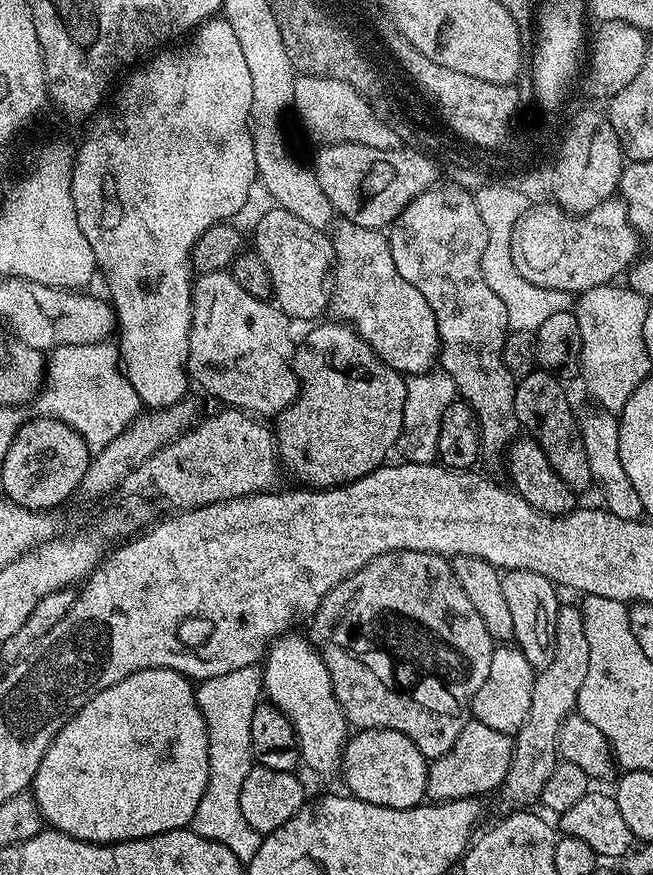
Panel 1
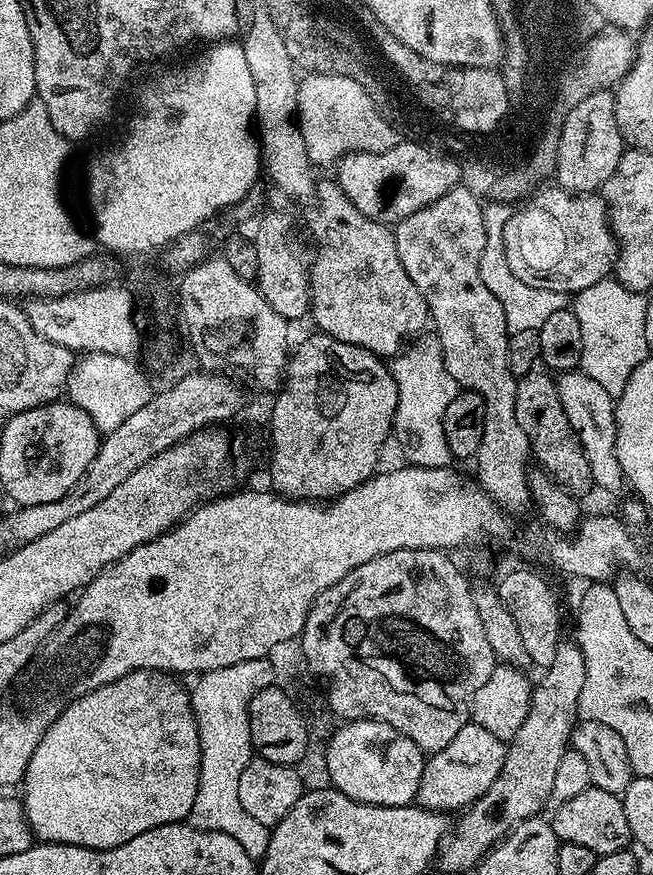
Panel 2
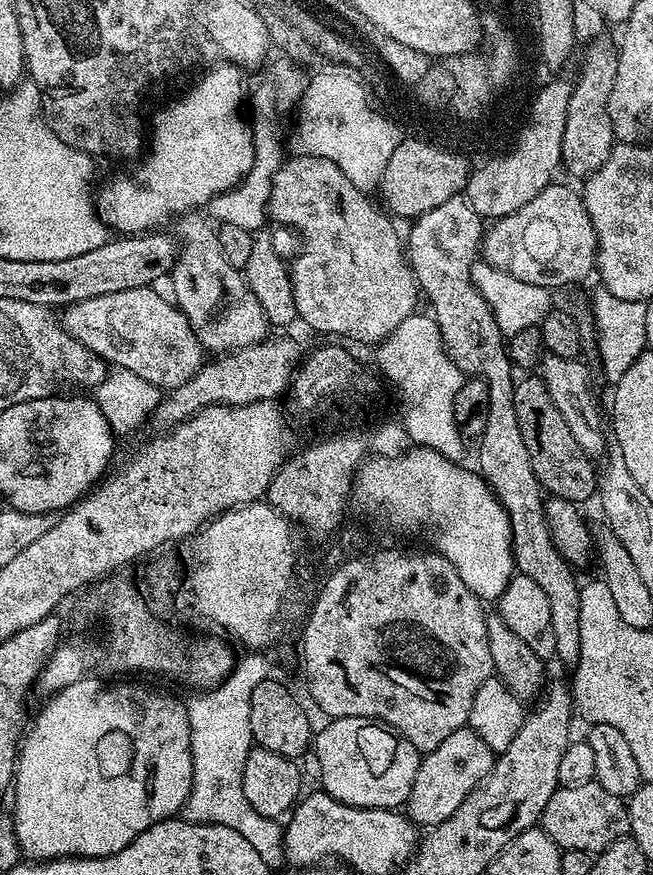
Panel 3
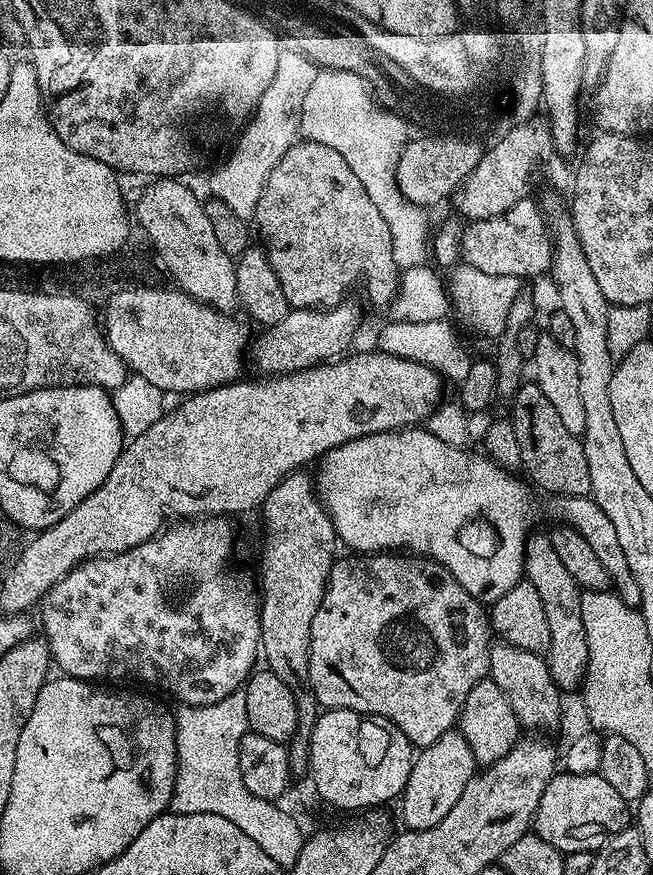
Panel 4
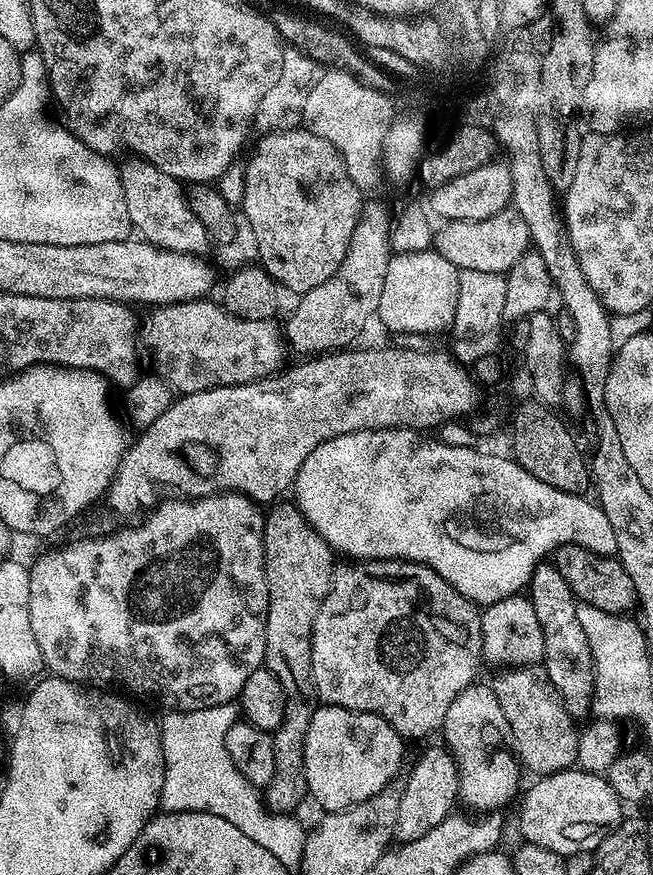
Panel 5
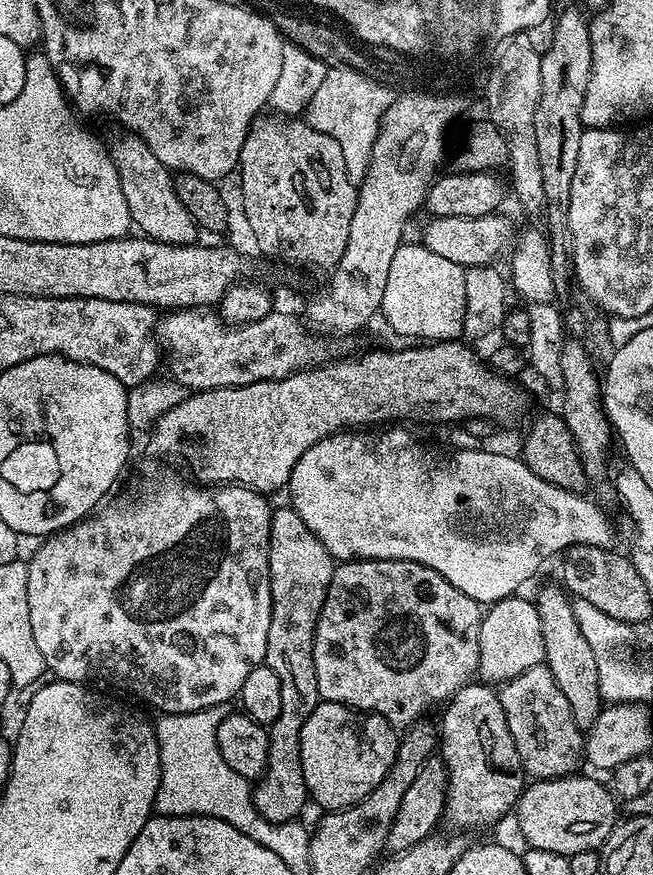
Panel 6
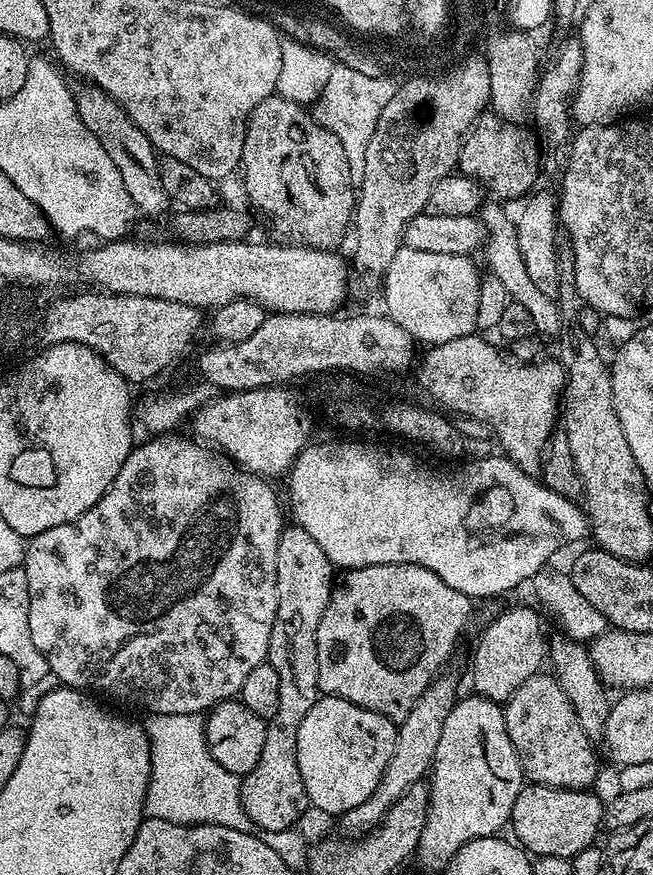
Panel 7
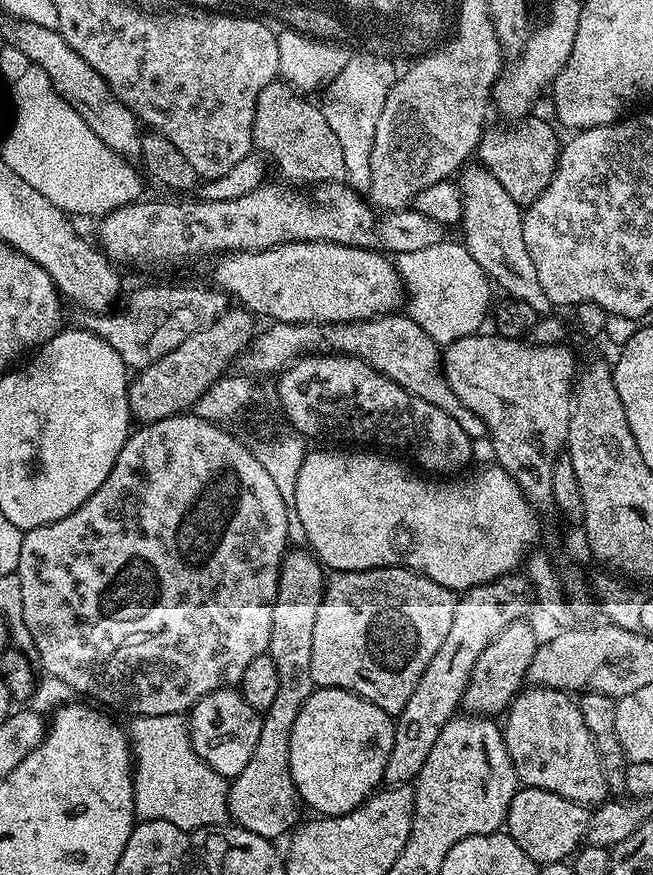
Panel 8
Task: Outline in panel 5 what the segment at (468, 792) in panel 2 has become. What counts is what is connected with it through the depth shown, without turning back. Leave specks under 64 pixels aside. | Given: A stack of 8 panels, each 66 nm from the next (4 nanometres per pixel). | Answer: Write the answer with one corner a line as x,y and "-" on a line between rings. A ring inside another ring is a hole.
447,747
428,748
420,756
420,761
412,768
408,781
402,784
400,805
398,806
398,826
396,835
401,841
422,838
438,826
447,816
453,815
452,808
460,796
460,770
456,758

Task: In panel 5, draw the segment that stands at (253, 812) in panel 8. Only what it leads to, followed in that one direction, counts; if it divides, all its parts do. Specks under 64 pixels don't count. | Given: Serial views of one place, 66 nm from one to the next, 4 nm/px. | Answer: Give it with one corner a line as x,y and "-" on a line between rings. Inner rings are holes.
276,502
267,509
264,518
264,569
268,583
268,613
266,614
266,650
263,667
268,668
282,682
286,694
286,714
282,726
276,729
274,742
275,774
266,789
266,803
274,812
295,813
296,807
306,800
308,783
304,777
304,755
306,754
306,730
310,730
310,718
314,718
318,697
312,677
312,631
314,618
322,606
332,584
334,550
318,530
304,517
295,503

